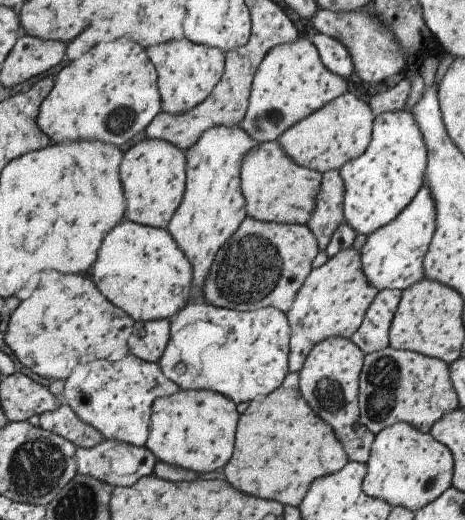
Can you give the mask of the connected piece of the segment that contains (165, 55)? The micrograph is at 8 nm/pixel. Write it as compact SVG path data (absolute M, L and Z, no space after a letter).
M185 37L167 42L165 45L149 47L147 55L158 75L162 111L170 114L187 113L209 97L223 75L226 59L225 53L219 48L196 44Z

